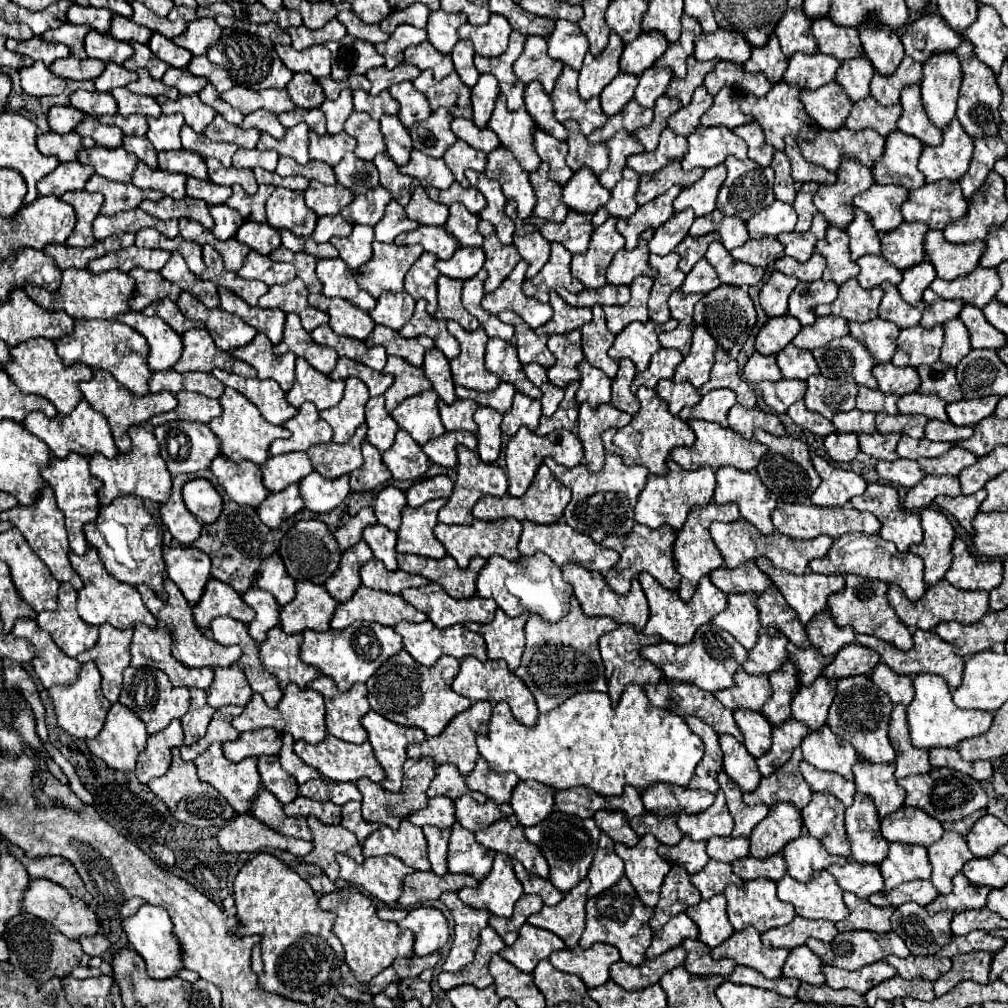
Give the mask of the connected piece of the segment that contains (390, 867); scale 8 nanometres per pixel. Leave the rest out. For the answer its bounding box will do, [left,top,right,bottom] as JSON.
[336,855,412,903]

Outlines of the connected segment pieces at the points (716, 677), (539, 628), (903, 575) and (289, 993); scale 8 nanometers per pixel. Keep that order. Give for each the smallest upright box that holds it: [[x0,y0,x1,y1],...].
[[640,623,748,691],[514,595,618,711],[810,533,926,601],[234,853,344,1003]]

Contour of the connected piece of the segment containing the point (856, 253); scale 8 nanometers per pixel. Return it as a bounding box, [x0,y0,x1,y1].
[846,207,880,259]

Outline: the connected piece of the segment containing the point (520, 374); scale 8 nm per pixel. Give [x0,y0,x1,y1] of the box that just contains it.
[486,339,542,399]

